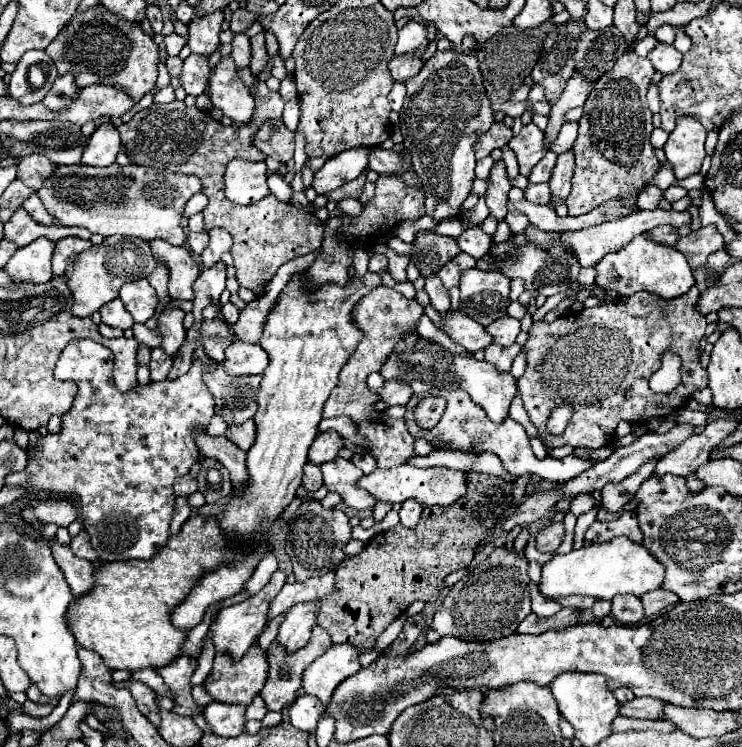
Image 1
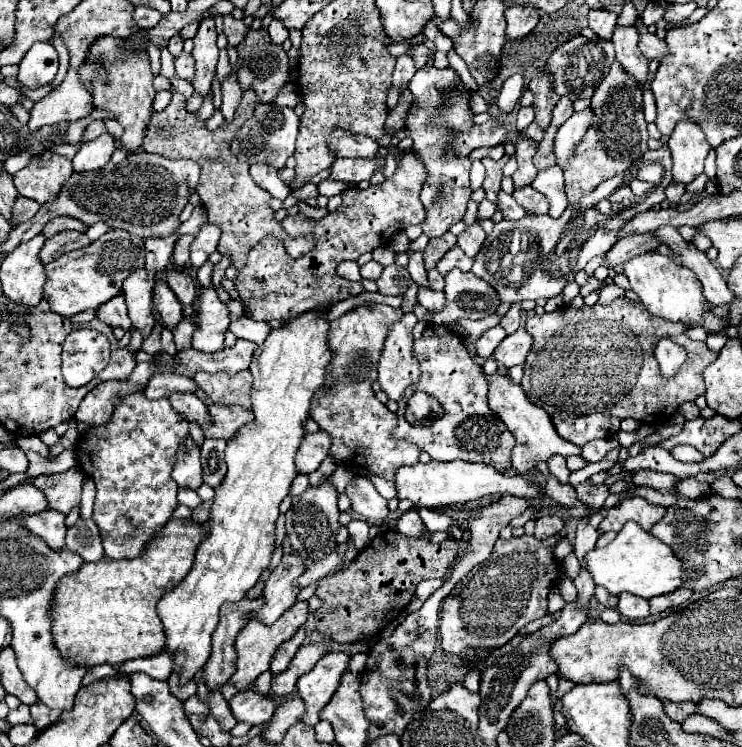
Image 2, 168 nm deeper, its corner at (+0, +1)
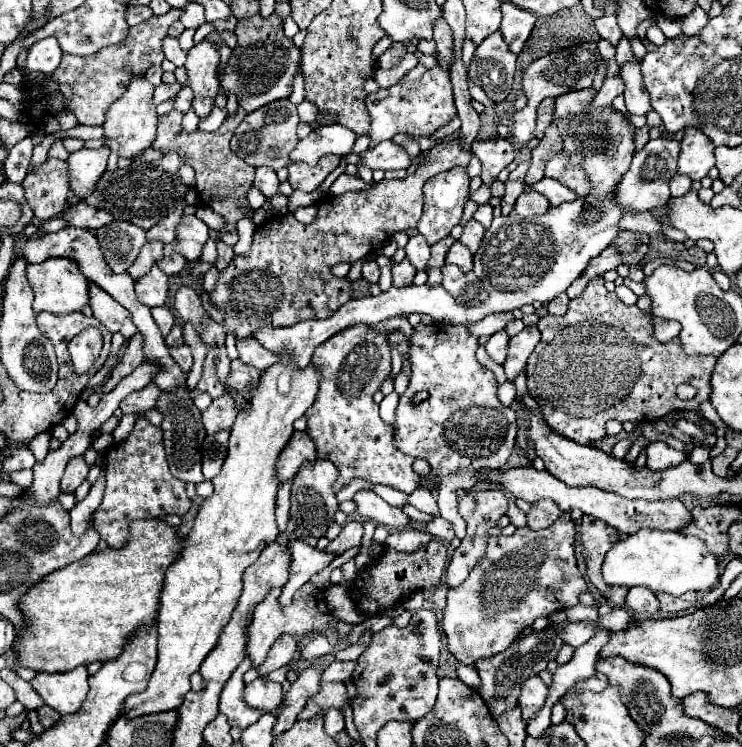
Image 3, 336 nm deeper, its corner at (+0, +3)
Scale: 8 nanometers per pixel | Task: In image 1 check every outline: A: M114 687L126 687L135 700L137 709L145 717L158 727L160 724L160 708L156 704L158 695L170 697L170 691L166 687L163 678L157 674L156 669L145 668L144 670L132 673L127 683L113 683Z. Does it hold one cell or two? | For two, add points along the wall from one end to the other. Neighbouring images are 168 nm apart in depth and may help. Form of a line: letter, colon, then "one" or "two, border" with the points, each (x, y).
A: two, border (130, 681), (141, 681), (158, 694)

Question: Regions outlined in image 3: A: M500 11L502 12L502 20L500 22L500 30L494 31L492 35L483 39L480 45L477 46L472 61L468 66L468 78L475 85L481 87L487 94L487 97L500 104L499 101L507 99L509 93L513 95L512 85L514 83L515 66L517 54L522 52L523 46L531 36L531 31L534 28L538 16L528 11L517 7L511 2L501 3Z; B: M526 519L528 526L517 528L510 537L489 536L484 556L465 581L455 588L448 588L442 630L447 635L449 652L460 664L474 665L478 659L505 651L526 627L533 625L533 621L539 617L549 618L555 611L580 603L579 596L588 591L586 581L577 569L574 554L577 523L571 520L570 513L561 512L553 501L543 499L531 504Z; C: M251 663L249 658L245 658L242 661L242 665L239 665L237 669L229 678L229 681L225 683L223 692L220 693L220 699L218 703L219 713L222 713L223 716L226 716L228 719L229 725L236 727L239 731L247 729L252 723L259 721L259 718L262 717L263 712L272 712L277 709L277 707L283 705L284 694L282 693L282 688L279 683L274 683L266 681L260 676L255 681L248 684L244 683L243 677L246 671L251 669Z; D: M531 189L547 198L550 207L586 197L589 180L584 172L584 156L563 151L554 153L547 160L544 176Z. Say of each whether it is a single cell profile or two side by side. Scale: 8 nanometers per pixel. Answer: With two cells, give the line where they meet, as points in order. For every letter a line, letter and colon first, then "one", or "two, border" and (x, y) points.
A: two, border (500, 30), (507, 47), (516, 54)
B: two, border (562, 512), (545, 528), (534, 530), (527, 526)
C: two, border (246, 684), (242, 690), (243, 701), (251, 708), (264, 711)
D: two, border (544, 176), (551, 176), (560, 181), (576, 197)

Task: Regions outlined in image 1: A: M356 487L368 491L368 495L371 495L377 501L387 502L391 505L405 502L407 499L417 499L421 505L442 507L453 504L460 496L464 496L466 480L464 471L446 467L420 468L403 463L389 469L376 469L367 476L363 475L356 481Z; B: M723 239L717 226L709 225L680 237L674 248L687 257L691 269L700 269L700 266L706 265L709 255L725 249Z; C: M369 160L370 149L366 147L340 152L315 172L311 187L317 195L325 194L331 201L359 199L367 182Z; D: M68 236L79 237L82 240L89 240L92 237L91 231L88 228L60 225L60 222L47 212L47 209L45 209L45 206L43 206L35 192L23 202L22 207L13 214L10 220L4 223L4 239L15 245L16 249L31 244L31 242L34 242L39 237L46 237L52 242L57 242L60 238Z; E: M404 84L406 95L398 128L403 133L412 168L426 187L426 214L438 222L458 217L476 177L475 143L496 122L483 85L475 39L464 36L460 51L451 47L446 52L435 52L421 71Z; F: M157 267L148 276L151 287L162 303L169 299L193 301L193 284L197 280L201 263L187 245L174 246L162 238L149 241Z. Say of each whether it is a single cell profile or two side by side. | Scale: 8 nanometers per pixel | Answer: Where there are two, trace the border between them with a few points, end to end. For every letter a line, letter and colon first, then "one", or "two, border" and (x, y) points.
A: one
B: one
C: two, border (367, 167), (350, 181), (325, 194)
D: two, border (22, 206), (38, 223), (60, 225)
E: one
F: two, border (158, 263), (160, 262), (167, 270), (168, 297)

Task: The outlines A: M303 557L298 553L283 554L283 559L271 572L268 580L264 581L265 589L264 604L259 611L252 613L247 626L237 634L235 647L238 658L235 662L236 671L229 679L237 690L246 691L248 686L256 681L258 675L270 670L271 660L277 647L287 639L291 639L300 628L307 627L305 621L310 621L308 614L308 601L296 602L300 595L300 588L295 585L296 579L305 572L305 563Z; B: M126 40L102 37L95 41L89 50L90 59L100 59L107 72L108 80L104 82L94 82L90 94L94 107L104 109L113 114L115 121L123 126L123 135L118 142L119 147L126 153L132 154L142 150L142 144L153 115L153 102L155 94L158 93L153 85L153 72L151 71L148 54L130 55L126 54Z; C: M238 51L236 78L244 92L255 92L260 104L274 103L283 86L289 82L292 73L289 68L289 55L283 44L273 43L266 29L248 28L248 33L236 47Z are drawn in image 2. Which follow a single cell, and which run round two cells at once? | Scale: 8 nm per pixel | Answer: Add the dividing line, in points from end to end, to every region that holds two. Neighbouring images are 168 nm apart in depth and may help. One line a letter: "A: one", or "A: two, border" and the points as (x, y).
A: two, border (296, 602), (270, 624), (255, 617), (250, 618)
B: one
C: one

